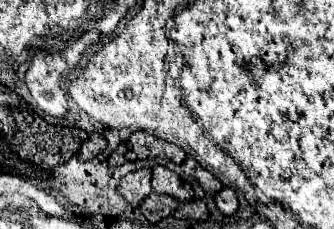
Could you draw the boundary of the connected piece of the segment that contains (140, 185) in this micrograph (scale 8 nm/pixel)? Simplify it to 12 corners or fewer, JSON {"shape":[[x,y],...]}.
{"shape":[[152,169],[120,179],[118,191],[132,207],[152,193]]}

